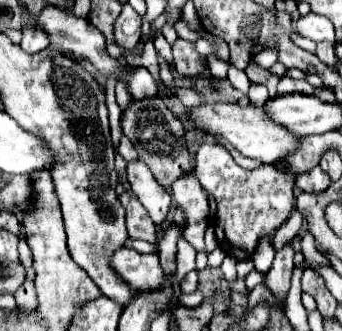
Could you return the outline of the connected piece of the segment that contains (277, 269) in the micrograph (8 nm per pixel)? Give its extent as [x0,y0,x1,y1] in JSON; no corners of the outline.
[264,243,294,311]

